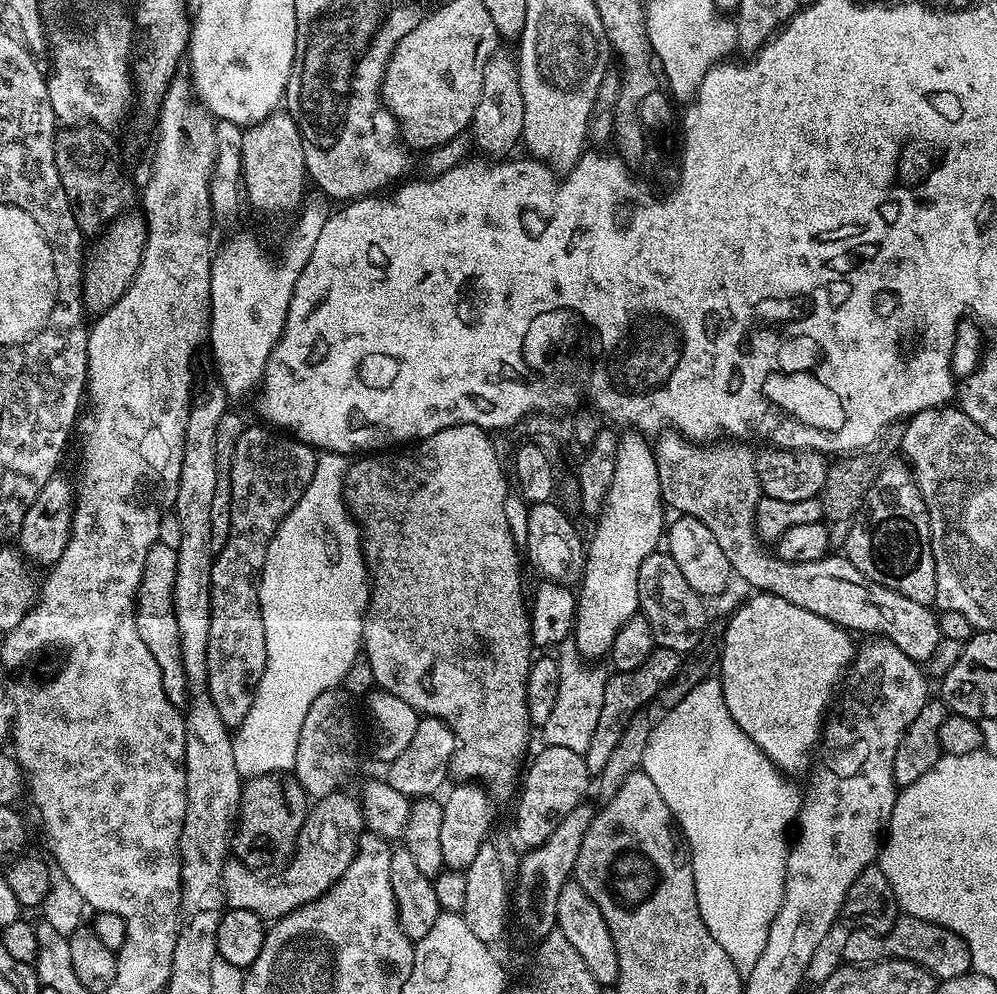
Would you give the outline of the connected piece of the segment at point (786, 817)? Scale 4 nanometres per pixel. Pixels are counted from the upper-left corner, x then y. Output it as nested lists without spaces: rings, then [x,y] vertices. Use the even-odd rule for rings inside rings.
[[[706,678],[700,684],[693,686],[684,695],[682,702],[678,702],[678,706],[674,706],[667,714],[655,721],[646,744],[642,770],[648,775],[650,782],[654,782],[654,786],[658,786],[658,794],[662,794],[666,806],[670,806],[672,818],[676,821],[679,831],[686,841],[692,861],[698,910],[702,914],[702,922],[706,922],[706,930],[710,930],[710,934],[714,934],[714,942],[718,942],[718,946],[722,946],[722,950],[726,950],[726,954],[730,954],[730,962],[734,962],[736,969],[742,974],[747,974],[754,966],[754,962],[758,962],[758,954],[762,954],[762,946],[766,946],[766,934],[770,934],[770,922],[774,922],[774,914],[778,914],[778,910],[782,906],[784,867],[790,847],[789,832],[797,823],[800,814],[801,793],[799,791],[796,793],[796,788],[792,785],[795,783],[791,779],[785,778],[780,769],[768,761],[766,754],[762,754],[762,750],[754,742],[750,742],[750,738],[741,730],[738,722],[734,722],[734,718],[730,718],[730,710],[726,710],[726,702],[722,698],[722,686],[719,679],[716,678]]]

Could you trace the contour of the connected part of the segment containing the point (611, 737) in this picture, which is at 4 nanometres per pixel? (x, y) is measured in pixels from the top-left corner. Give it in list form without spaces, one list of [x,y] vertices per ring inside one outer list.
[[[655,647],[650,654],[650,658],[646,658],[646,662],[642,662],[642,666],[638,666],[638,670],[616,672],[609,675],[605,686],[602,714],[599,715],[598,726],[595,727],[590,746],[583,754],[589,773],[599,774],[603,770],[606,762],[609,761],[610,754],[613,753],[614,746],[617,746],[618,740],[622,738],[623,731],[626,730],[630,718],[635,712],[641,711],[651,702],[667,684],[673,683],[681,667],[681,653]]]

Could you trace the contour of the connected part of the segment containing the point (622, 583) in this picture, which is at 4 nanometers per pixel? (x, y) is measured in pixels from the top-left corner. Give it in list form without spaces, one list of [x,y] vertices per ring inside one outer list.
[[[632,430],[629,436],[620,436],[616,446],[614,476],[610,488],[606,490],[606,498],[602,502],[602,510],[595,521],[596,529],[592,537],[586,540],[584,558],[584,577],[580,579],[576,592],[576,622],[572,625],[571,637],[576,640],[577,650],[585,661],[592,662],[595,656],[607,657],[612,650],[614,634],[632,616],[640,612],[638,594],[638,570],[647,555],[661,547],[662,537],[666,532],[666,505],[660,499],[660,483],[658,482],[658,466],[656,453],[647,444],[641,433]]]

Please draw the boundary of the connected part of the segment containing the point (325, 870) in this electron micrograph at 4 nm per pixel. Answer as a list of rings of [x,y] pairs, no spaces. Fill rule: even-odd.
[[[337,790],[321,797],[316,803],[309,807],[300,836],[296,840],[295,852],[276,872],[277,876],[264,877],[266,875],[248,868],[240,859],[229,859],[224,865],[225,901],[240,906],[254,906],[254,911],[264,921],[275,922],[329,892],[334,882],[346,874],[346,866],[354,862],[356,848],[366,832],[360,801],[355,795],[347,796],[344,790]]]

